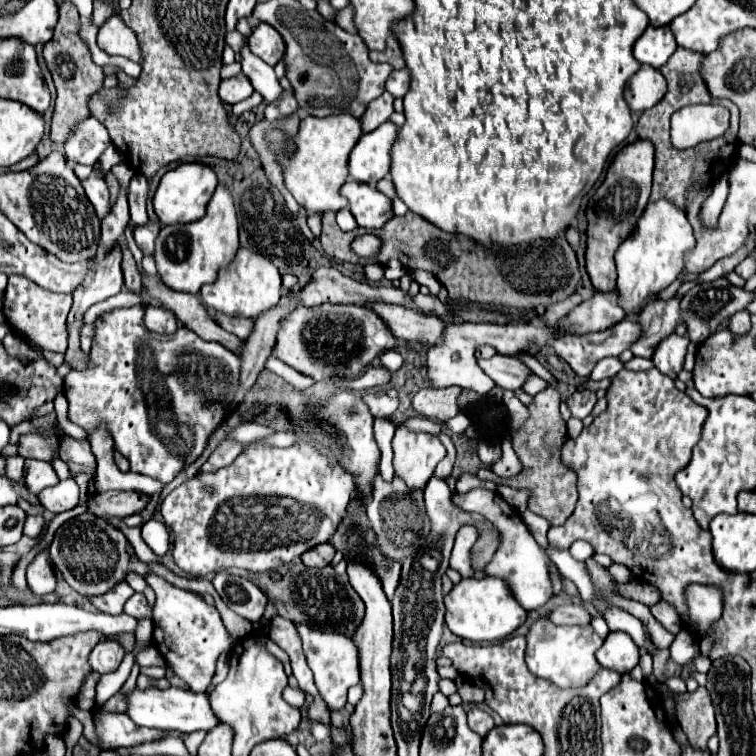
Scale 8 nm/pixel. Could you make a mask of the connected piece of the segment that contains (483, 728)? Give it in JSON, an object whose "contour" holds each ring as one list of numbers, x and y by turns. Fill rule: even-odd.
{"contour":[[472,708,472,710,468,710,468,726,476,734,486,736,494,728,494,720,492,720,492,716,488,712,484,712,480,708]]}

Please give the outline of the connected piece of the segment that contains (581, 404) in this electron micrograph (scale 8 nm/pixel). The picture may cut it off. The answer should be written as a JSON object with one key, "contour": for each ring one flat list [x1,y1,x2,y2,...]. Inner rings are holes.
{"contour":[[576,390,570,398,568,398,568,408,570,408,570,412,572,412,572,416,576,416,576,418,586,418,590,412,592,412,592,408,594,408,594,404,596,404,596,394,592,392,592,390]]}

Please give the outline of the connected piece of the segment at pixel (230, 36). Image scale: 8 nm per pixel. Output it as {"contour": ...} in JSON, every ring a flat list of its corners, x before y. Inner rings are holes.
{"contour":[[237,30,232,32,227,32,225,37,226,43,236,52,240,53,243,44,246,42,247,38,243,36]]}

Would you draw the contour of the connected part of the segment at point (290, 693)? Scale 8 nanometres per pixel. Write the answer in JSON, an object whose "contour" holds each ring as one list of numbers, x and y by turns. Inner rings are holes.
{"contour":[[286,688,284,690,284,700,288,702,288,704,292,704,292,706,296,706,296,708,302,708,304,706,304,698,306,698,306,694,300,690,300,688]]}

